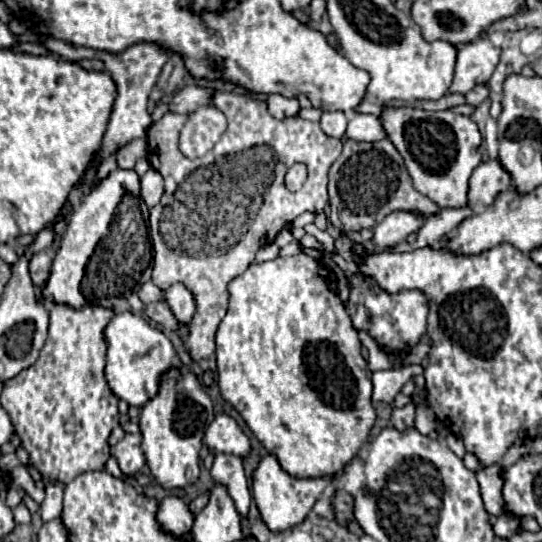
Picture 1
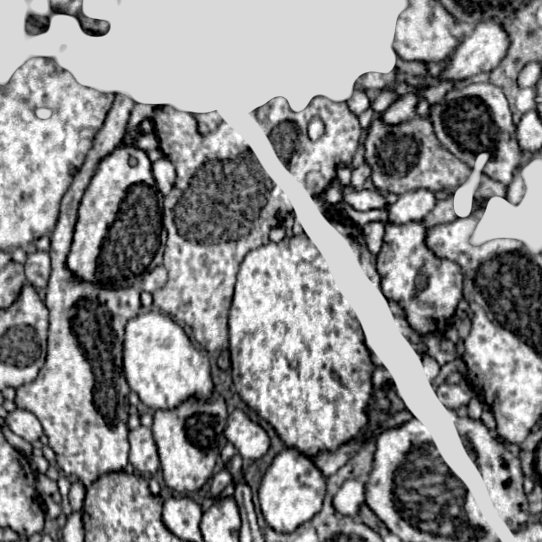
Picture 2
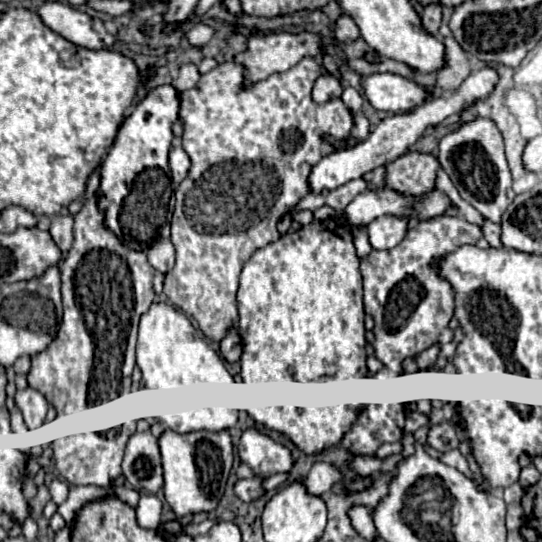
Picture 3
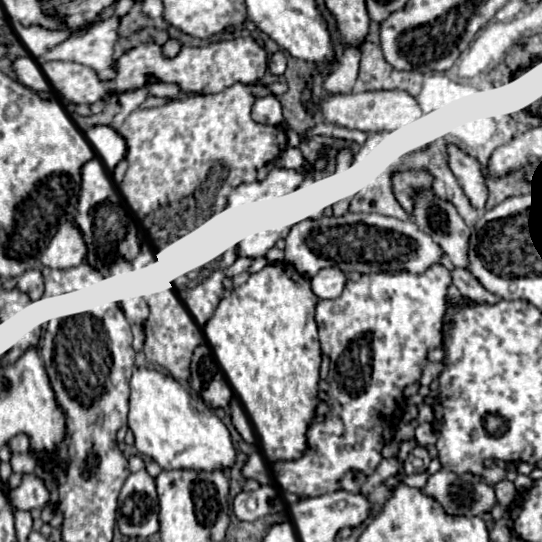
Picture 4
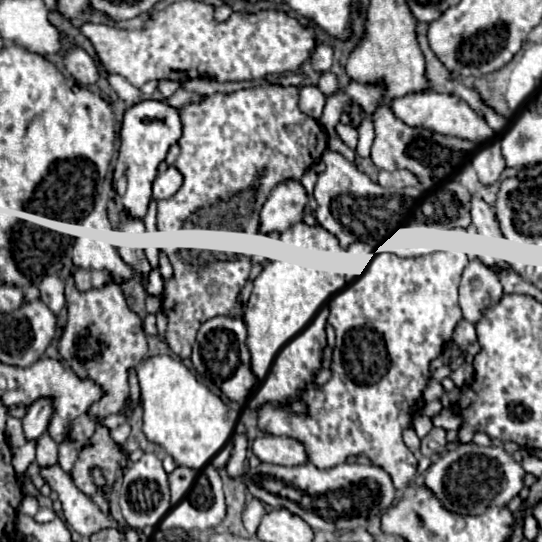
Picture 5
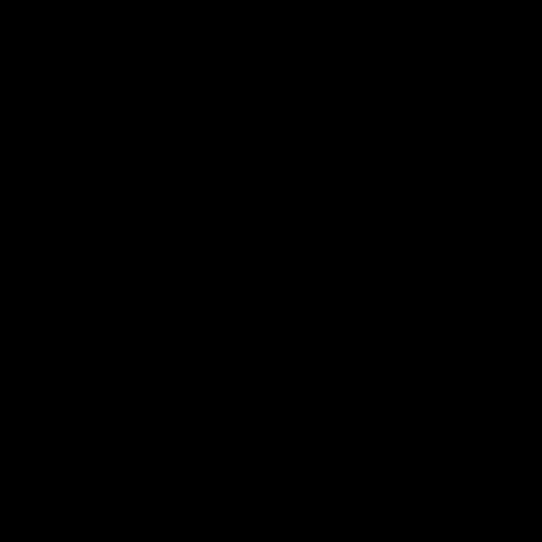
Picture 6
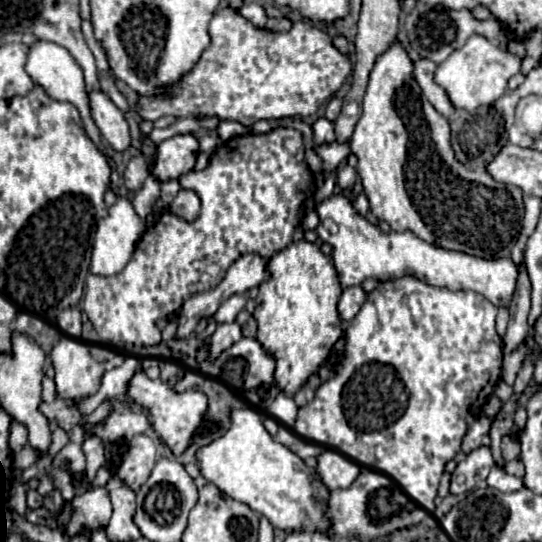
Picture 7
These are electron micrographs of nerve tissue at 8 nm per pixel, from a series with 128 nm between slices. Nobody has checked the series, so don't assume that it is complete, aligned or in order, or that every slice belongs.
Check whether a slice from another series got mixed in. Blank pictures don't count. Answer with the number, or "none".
none

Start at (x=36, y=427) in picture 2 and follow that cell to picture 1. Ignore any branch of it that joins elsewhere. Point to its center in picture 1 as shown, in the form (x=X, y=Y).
(x=0, y=426)

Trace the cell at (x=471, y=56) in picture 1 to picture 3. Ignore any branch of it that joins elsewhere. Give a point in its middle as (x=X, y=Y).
(x=395, y=134)

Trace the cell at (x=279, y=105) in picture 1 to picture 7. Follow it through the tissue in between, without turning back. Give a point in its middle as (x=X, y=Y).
(x=323, y=132)

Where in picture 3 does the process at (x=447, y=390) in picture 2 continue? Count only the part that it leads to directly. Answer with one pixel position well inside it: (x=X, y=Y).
(x=446, y=432)

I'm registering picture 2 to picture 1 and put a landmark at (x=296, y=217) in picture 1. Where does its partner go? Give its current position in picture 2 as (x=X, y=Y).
(x=322, y=191)

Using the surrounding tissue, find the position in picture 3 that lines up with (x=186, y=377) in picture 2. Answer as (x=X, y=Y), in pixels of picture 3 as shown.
(x=189, y=364)

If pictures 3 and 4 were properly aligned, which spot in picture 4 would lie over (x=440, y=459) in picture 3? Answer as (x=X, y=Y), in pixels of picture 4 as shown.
(x=410, y=477)

